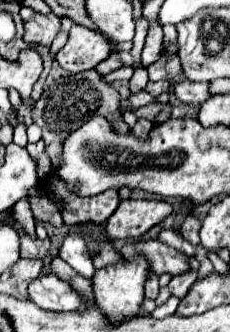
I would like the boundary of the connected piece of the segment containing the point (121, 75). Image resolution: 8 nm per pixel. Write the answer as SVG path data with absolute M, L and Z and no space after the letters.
M121 67L118 70L115 70L107 75L103 75L103 81L110 83L116 80L127 80L129 81L134 73L134 69L132 67Z

